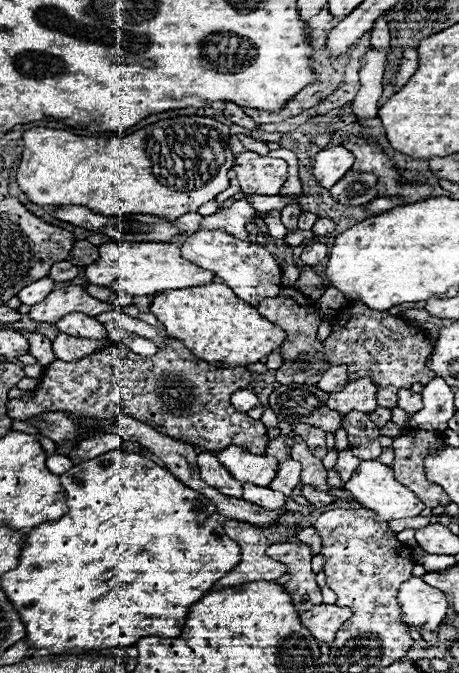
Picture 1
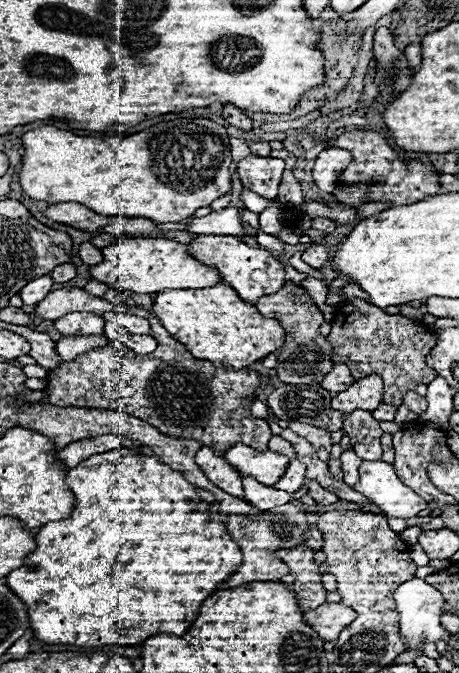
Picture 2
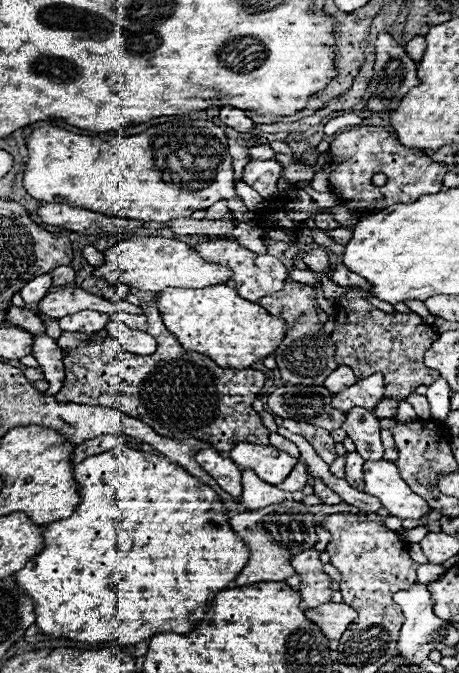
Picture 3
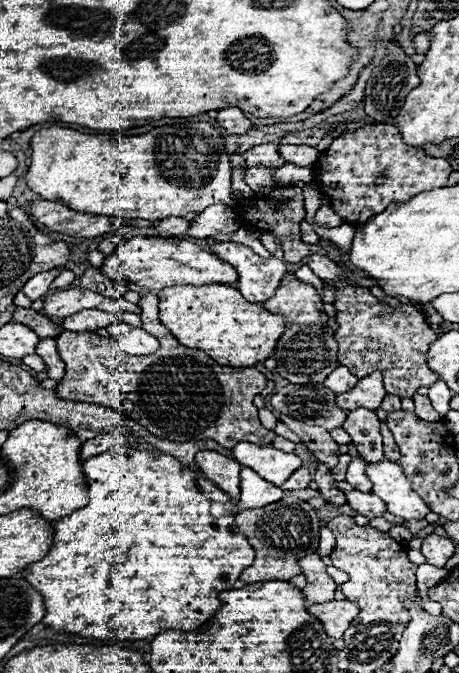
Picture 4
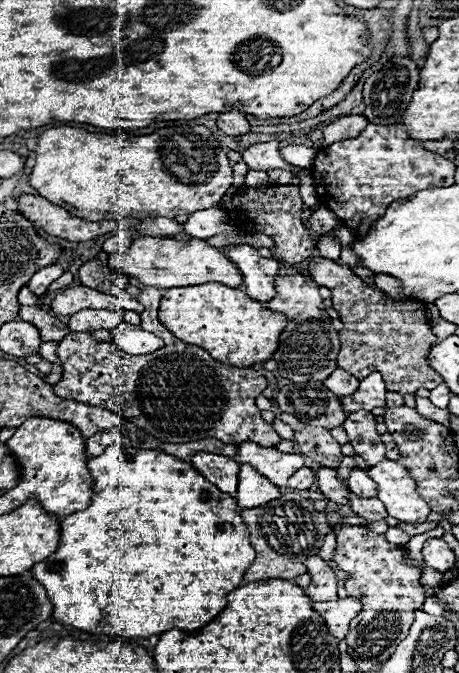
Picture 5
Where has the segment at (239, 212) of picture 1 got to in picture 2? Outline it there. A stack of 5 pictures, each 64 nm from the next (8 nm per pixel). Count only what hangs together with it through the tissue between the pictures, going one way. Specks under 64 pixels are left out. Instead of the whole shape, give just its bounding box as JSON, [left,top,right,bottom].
[186,206,244,236]

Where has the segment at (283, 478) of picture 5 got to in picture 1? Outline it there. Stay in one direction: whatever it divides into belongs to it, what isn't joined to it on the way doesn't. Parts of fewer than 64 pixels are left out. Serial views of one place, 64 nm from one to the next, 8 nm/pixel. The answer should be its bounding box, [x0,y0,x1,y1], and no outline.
[216,446,280,486]

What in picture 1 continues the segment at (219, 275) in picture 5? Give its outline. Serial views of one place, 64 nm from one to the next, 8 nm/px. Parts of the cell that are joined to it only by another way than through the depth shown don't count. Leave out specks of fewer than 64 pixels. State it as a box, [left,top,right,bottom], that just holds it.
[86,242,214,296]

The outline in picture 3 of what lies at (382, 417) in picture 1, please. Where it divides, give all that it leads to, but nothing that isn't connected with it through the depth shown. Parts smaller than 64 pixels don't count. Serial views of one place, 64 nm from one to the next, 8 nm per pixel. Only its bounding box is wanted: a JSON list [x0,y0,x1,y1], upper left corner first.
[374,398,398,418]

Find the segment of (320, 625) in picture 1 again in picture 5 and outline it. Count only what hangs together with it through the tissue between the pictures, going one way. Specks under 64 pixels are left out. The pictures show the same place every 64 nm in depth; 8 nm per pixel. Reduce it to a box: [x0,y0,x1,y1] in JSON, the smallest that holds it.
[314,598,362,638]

